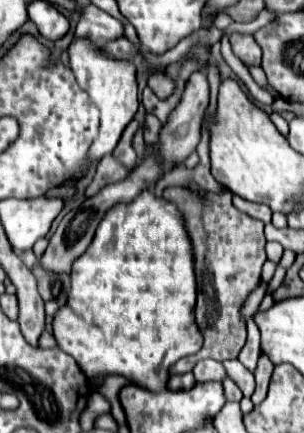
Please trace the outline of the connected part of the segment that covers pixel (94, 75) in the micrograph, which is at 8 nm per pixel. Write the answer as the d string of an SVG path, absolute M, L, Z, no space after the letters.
M77 39L69 45L69 59L71 59L71 69L77 77L79 87L95 101L99 113L101 113L101 125L99 125L99 135L95 143L91 145L87 153L87 173L89 169L107 153L113 153L117 147L123 129L129 125L133 115L139 109L139 99L137 99L137 79L135 79L135 65L127 61L111 61L109 57L103 57L103 53L97 49L97 43Z

